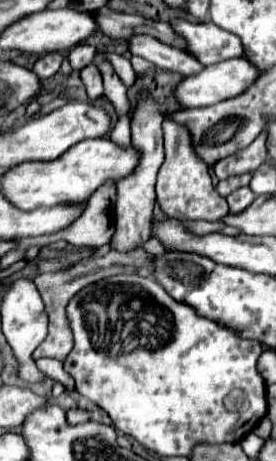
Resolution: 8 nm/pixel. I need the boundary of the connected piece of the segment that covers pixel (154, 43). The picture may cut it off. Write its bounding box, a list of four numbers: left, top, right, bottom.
[130,35,204,77]

